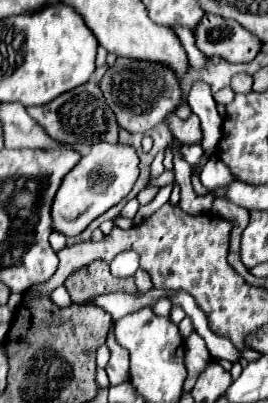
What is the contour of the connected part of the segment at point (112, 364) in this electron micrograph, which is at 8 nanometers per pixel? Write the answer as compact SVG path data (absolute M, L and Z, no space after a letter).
M115 324L111 326L109 336L107 336L107 346L111 352L111 358L109 358L109 364L105 370L107 370L107 376L111 380L111 386L117 386L129 378L129 358L127 358L127 350L115 342L113 328L115 328Z

